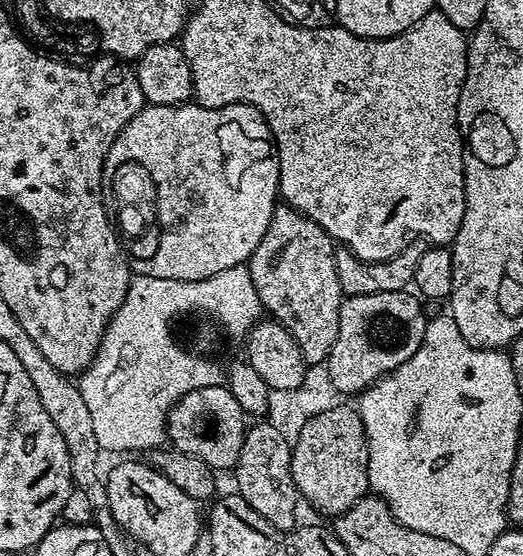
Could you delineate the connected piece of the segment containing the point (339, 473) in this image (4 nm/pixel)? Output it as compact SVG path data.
M347 402L309 418L291 446L291 473L295 489L306 503L308 500L328 518L343 515L358 500L368 495L368 466L365 426L359 417L358 407L351 405L350 408Z

